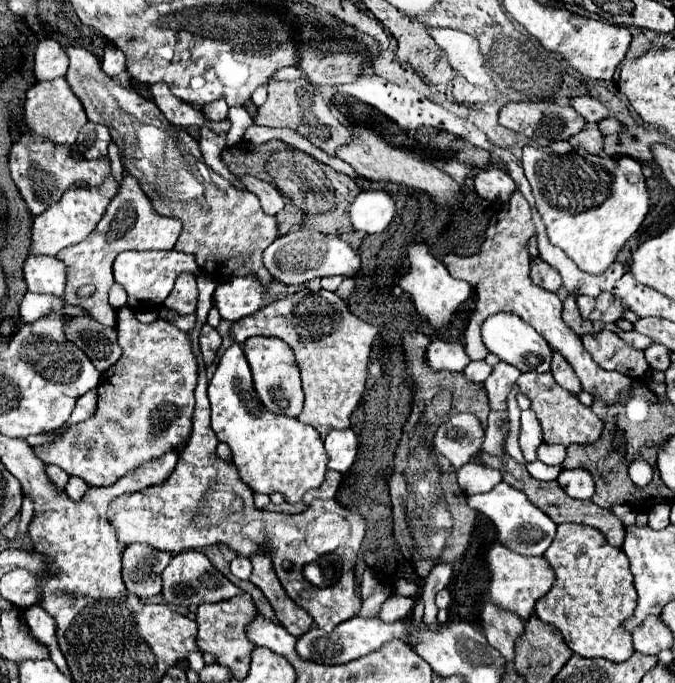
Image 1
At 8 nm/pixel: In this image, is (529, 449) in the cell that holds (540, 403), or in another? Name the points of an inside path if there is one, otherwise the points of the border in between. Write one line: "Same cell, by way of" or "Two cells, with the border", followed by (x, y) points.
Two cells, with the border (531, 408), (537, 414), (537, 419), (541, 422), (542, 440), (544, 442)

